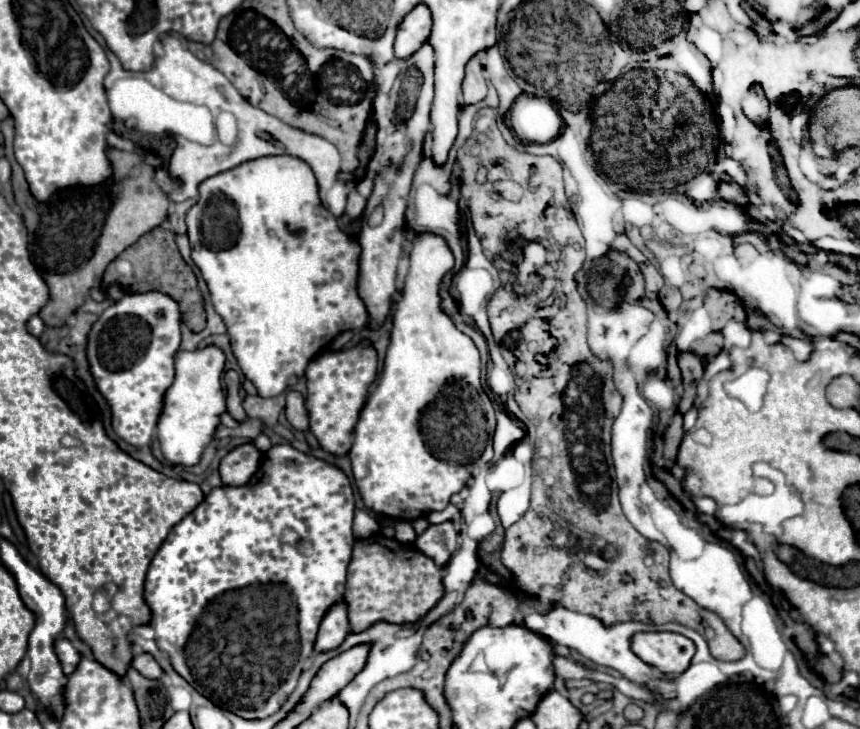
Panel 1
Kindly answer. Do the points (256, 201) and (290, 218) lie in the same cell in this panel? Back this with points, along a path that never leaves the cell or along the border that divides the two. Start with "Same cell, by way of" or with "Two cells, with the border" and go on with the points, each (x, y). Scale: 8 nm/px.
Same cell, by way of (252, 193), (266, 194)

